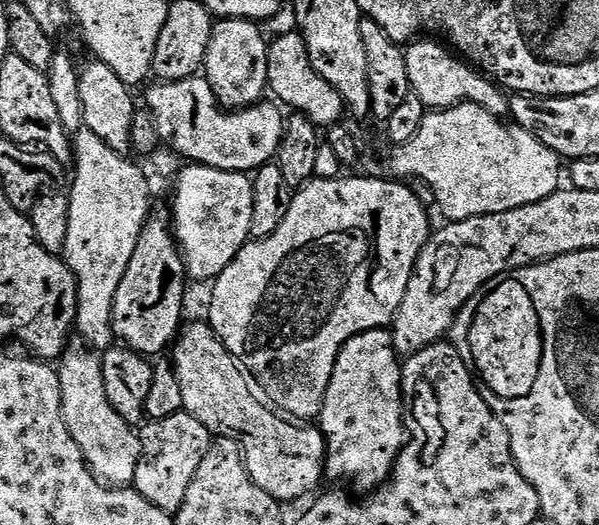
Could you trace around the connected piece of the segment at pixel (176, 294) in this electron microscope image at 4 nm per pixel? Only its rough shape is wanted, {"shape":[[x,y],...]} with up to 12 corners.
{"shape":[[148,219],[113,298],[114,339],[148,358],[181,328],[187,268]]}

